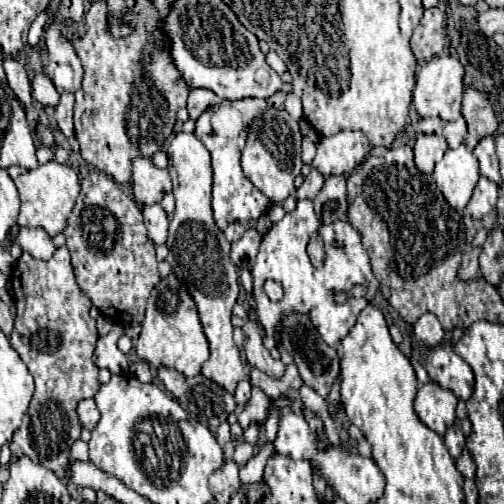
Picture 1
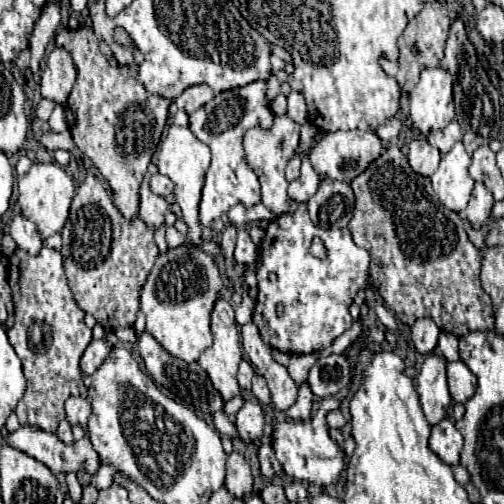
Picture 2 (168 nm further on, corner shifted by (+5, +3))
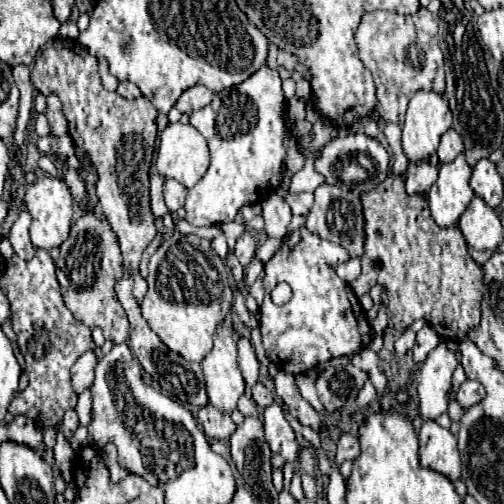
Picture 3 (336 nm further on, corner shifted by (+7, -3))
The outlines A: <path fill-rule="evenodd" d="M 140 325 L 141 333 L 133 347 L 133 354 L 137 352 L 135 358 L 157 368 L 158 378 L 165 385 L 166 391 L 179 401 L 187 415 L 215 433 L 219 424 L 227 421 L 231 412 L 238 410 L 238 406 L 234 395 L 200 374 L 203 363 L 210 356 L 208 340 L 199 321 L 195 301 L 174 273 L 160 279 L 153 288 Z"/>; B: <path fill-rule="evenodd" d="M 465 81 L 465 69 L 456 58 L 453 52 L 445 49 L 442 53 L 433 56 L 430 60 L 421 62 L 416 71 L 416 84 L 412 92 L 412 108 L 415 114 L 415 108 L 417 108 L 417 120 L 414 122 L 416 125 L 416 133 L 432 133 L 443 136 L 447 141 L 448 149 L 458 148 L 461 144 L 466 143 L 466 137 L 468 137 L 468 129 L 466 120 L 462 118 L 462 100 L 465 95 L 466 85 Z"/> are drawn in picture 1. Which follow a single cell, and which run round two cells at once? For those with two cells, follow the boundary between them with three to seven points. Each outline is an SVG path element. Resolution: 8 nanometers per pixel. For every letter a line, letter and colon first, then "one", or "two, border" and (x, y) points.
A: two, border (157, 368), (161, 366), (169, 367), (186, 377), (192, 377), (199, 373)
B: two, border (461, 117), (453, 120), (445, 120), (437, 116), (417, 118)

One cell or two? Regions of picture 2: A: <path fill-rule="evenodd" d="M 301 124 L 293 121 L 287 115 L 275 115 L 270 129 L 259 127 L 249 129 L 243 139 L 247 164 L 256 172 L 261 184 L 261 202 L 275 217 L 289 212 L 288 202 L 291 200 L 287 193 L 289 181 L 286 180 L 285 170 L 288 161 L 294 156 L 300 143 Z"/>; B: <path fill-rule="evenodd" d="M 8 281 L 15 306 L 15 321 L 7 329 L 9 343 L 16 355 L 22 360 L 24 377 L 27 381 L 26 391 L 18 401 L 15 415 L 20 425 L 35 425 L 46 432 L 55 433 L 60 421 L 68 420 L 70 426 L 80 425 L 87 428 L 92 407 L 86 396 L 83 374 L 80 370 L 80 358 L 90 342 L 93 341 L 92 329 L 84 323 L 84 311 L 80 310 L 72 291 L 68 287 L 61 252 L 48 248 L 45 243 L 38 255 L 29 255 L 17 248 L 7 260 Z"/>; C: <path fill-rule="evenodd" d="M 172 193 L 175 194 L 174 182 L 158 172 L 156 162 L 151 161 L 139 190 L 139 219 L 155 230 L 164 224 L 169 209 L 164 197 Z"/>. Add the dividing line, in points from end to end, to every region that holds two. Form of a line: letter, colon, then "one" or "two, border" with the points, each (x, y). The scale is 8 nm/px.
A: one
B: two, border (85, 395), (72, 395), (64, 403), (65, 419)
C: two, border (157, 172), (149, 179), (149, 188), (163, 197)

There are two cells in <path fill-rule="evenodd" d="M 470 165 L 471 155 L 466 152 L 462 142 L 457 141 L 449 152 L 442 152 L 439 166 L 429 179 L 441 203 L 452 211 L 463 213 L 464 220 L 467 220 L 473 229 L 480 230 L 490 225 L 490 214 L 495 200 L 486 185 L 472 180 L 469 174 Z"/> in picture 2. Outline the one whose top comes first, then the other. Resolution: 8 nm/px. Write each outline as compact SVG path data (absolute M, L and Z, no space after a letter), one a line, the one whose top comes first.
M457 141L449 152L442 152L435 173L429 177L441 203L446 208L464 213L474 190L475 181L469 174L471 155L461 141Z
M475 182L468 206L463 213L464 220L467 220L472 228L476 230L490 225L492 221L490 214L494 202L490 189L486 188L486 185L482 182Z

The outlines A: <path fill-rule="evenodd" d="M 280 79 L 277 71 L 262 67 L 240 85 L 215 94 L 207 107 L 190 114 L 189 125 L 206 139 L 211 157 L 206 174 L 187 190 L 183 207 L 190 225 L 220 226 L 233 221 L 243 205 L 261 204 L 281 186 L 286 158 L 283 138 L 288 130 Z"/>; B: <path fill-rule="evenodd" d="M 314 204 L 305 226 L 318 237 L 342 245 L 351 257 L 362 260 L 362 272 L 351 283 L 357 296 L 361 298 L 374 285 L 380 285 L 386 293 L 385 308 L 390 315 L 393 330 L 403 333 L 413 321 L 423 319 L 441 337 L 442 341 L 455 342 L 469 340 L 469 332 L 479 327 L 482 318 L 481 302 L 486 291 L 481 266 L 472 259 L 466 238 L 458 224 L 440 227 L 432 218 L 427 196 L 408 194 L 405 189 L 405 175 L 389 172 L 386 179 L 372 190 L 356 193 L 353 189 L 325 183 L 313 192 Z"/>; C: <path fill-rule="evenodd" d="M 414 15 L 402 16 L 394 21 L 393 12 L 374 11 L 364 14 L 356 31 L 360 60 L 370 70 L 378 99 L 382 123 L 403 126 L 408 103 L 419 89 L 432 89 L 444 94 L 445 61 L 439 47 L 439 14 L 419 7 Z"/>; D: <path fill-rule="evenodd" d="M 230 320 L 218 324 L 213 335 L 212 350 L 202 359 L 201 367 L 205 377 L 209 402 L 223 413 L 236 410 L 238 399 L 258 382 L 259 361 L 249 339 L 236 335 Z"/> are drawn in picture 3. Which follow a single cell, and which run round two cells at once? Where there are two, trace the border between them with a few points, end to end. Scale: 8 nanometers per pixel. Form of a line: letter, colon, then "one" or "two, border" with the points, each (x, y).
A: one
B: two, border (359, 193), (358, 197), (362, 207), (364, 222), (363, 251), (360, 257)
C: one
D: two, border (241, 338), (237, 341), (236, 361), (244, 381), (244, 386), (247, 389)

